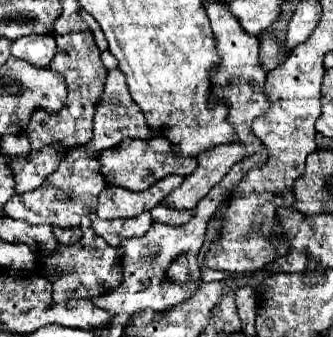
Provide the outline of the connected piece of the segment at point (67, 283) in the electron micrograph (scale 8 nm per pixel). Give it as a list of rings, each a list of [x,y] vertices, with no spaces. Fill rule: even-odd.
[[[83,215],[81,219],[81,230],[82,237],[79,239],[79,243],[61,245],[57,253],[43,259],[43,269],[47,275],[55,273],[57,267],[61,269],[61,277],[53,281],[53,297],[57,303],[67,301],[67,299],[89,297],[95,293],[103,293],[107,289],[115,289],[123,277],[117,251],[113,247],[109,247],[102,237],[95,237],[92,240],[97,234],[91,227],[91,220],[88,215]],[[89,239],[91,239],[91,243],[93,241],[93,245],[89,245]]]

